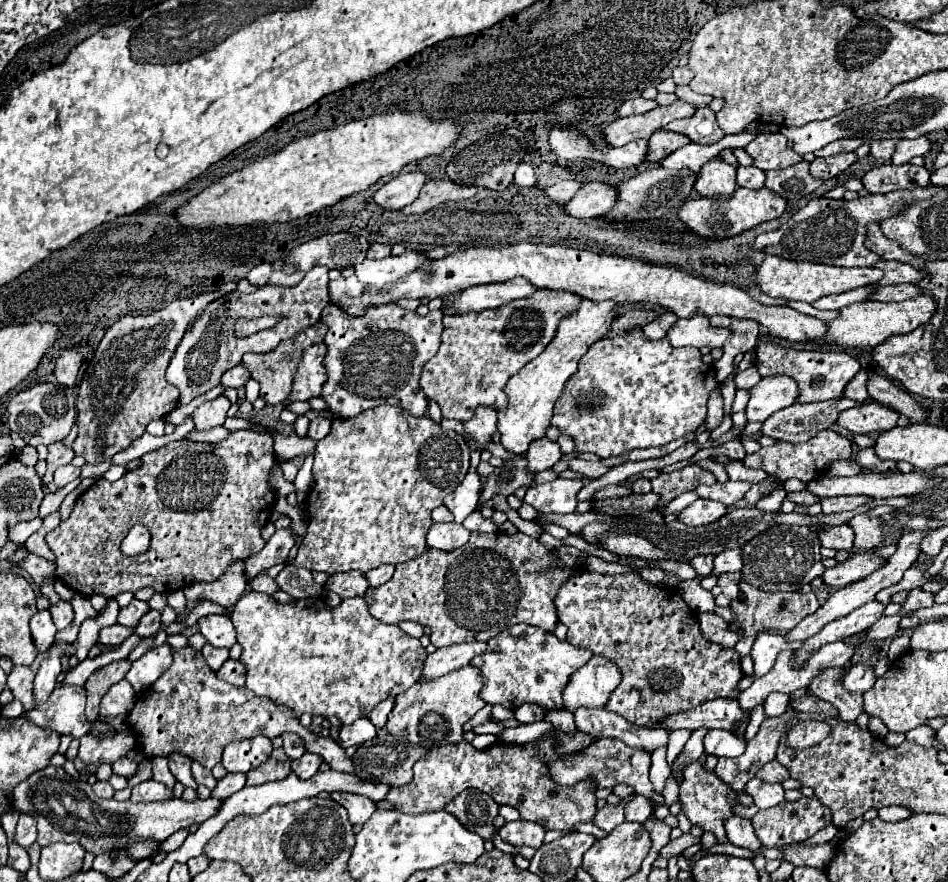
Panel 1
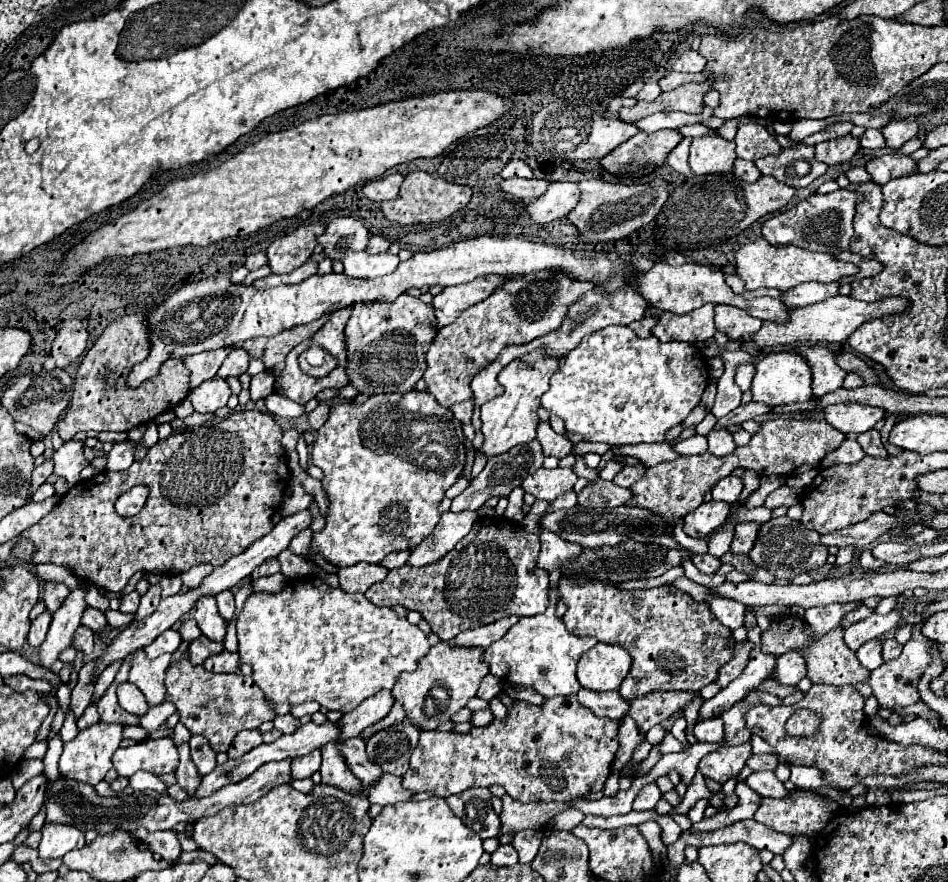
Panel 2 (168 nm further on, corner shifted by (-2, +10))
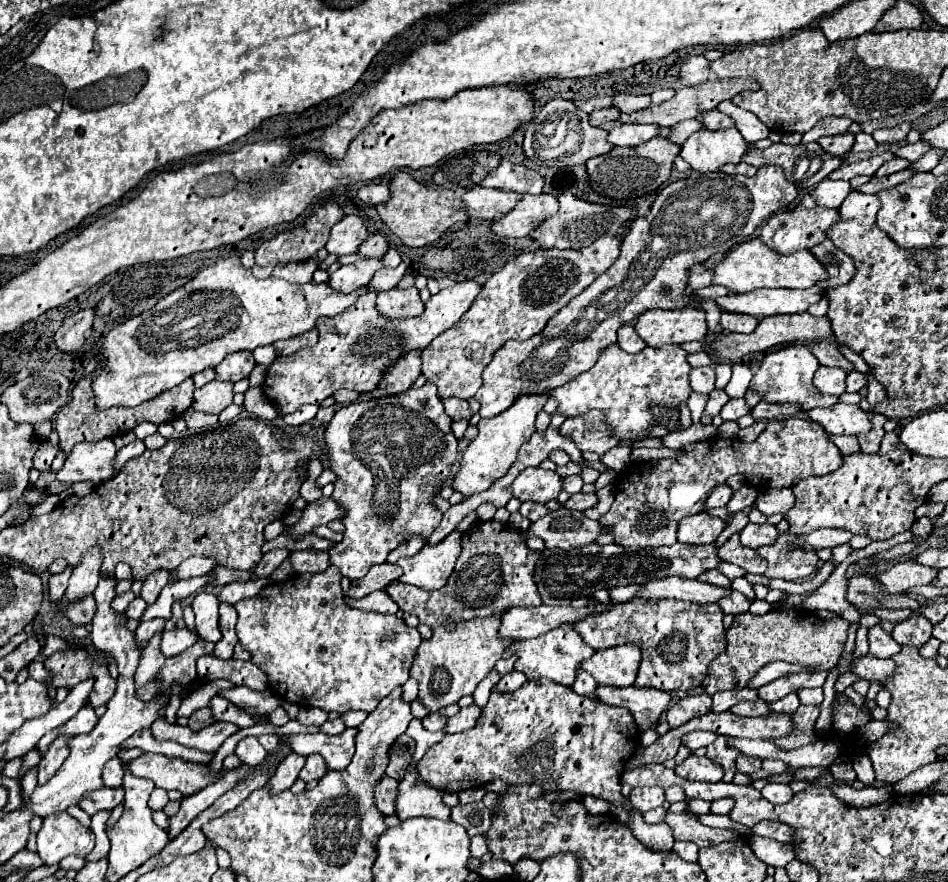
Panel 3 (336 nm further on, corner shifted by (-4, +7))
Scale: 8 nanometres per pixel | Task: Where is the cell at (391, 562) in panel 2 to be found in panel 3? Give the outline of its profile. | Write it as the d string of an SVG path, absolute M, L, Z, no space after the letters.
M408 537L408 541L404 541L404 545L398 545L388 555L388 563L396 563L400 557L412 557L412 555L416 555L424 547L424 543L426 541L422 537Z

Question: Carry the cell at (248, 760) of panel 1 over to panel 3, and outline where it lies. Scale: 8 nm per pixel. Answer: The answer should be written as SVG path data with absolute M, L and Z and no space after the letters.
M246 737L238 743L236 747L236 755L246 763L246 765L260 765L260 761L264 761L264 757L268 755L268 751L258 743L256 737Z

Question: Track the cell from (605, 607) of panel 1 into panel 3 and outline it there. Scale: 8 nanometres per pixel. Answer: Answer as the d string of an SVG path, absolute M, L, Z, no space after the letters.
M632 599L614 605L602 615L586 617L576 623L576 631L592 649L632 643L642 649L642 663L636 685L654 687L660 691L686 691L698 687L708 673L708 665L726 651L724 625L720 605L698 605L690 601L672 599Z

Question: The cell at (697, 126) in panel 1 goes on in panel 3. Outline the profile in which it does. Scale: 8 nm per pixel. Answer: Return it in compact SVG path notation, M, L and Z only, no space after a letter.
M618 125L610 129L608 141L616 147L636 147L658 135L658 125Z

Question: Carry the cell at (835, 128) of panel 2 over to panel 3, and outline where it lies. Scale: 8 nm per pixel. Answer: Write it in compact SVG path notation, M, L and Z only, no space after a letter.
M824 117L820 119L810 131L806 131L802 135L802 143L810 143L810 141L818 141L824 135L838 135L844 133L850 127L852 121L842 119L842 117Z

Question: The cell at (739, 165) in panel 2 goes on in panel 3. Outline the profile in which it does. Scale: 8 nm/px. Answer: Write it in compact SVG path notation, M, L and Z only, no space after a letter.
M738 163L738 165L724 165L724 167L720 167L720 171L722 173L740 173L740 175L746 175L746 177L752 177L754 173L756 173L756 167L752 167L752 165L748 165L748 163Z

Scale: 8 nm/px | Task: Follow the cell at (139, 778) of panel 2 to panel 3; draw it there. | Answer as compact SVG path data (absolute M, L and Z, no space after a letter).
M155 788L154 791L152 791L152 795L150 795L148 805L152 807L153 811L158 811L162 810L168 802L168 793L166 793L162 788Z

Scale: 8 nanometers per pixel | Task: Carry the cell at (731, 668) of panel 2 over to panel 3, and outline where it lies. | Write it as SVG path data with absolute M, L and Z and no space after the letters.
M774 607L766 615L736 615L732 627L726 629L726 651L708 667L708 677L704 677L702 689L708 695L728 689L744 689L748 681L762 669L762 665L768 665L772 661L802 663L830 671L844 651L848 627L850 623L842 617L824 621L804 607Z

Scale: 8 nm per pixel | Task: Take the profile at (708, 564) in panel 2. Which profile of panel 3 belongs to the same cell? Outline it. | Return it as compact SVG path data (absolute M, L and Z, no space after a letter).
M712 569L712 571L708 571L708 573L702 573L698 579L700 579L700 581L704 581L704 583L710 583L710 585L730 587L730 579L728 579L728 577L724 577L718 569Z

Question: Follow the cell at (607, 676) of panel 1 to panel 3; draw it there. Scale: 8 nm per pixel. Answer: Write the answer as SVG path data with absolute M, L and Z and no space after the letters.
M618 645L596 651L590 659L582 661L582 669L588 671L600 685L628 687L634 685L640 665L638 645Z

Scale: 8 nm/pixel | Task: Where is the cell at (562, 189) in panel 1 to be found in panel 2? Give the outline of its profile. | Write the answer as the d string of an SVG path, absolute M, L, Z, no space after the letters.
M512 178L512 180L504 180L500 184L500 188L504 192L510 192L516 198L524 200L524 204L530 204L530 202L536 202L546 192L548 184L550 184L548 180L540 180L540 178L530 178L530 180Z

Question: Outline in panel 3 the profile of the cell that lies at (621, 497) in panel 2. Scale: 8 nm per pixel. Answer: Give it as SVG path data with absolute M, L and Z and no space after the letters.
M574 493L574 495L570 495L570 499L562 507L568 507L570 511L584 511L584 509L594 507L594 505L596 505L596 495L594 493L590 493L590 495Z

